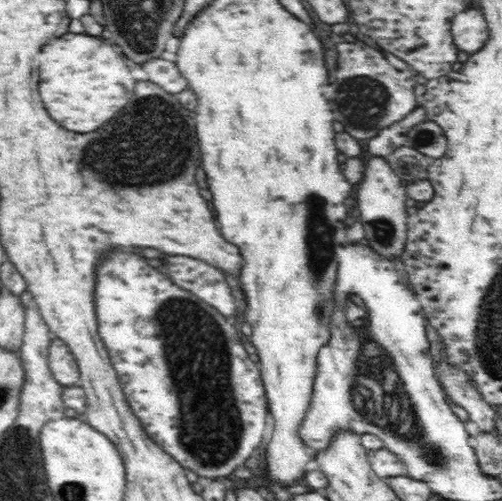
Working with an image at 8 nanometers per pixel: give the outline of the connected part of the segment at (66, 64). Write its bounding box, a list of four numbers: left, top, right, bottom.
[35,34,135,132]

